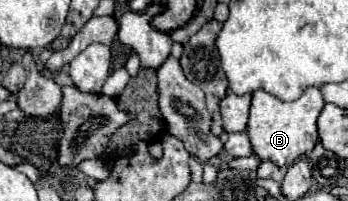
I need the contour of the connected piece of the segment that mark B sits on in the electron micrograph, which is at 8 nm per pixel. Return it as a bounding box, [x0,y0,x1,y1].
[246,87,324,167]

